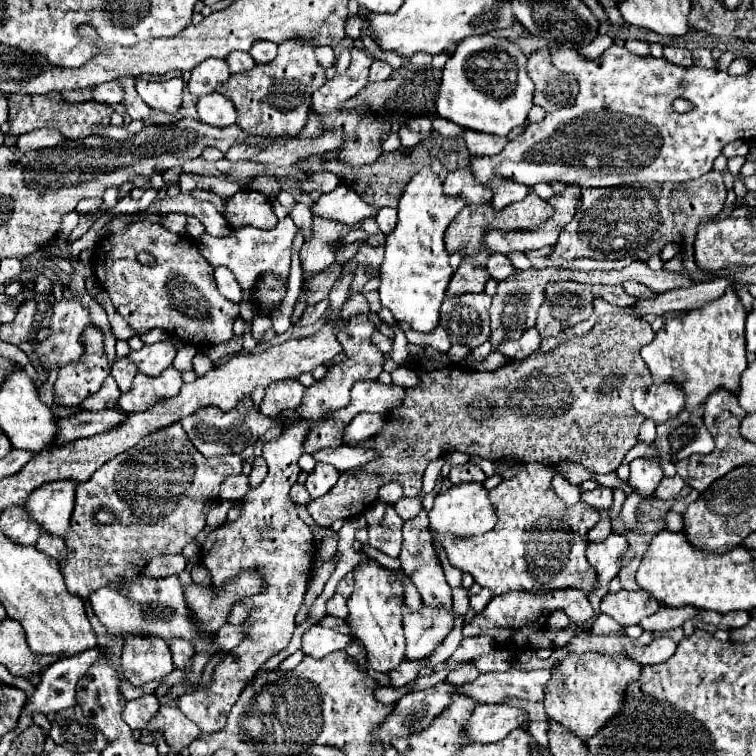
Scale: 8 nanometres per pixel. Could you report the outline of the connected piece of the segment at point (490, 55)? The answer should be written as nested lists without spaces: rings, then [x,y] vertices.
[[[489,35],[463,39],[443,69],[437,115],[471,131],[491,133],[499,137],[509,135],[513,127],[527,123],[527,113],[533,107],[533,81],[525,71],[525,59],[527,57],[519,51],[519,47],[507,39],[493,39]]]

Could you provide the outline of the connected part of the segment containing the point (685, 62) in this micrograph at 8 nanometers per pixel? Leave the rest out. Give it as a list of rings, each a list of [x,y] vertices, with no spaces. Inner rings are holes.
[[[665,47],[665,55],[663,55],[669,63],[673,65],[681,65],[681,67],[691,67],[693,59],[691,59],[691,51],[689,49],[681,49],[681,47]]]

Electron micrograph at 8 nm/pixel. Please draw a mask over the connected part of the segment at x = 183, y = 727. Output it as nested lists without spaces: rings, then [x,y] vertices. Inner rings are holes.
[[[161,707],[161,711],[149,722],[149,730],[163,730],[163,737],[173,753],[179,753],[185,745],[201,735],[199,727],[187,719],[177,707]]]

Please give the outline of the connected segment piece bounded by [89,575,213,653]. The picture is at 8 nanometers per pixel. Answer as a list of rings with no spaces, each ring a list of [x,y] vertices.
[[[137,575],[129,583],[127,595],[121,595],[119,591],[111,587],[97,589],[91,599],[89,599],[93,611],[97,613],[99,621],[113,629],[117,635],[127,635],[127,633],[151,633],[161,639],[171,639],[171,637],[183,637],[189,643],[195,645],[195,651],[201,653],[211,647],[213,637],[201,635],[195,631],[193,621],[187,617],[187,607],[185,607],[185,597],[183,597],[183,587],[179,579],[167,577],[167,579],[147,579],[143,575]]]

